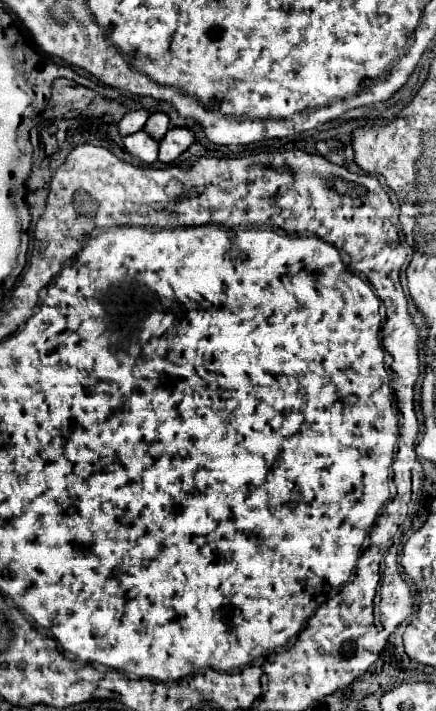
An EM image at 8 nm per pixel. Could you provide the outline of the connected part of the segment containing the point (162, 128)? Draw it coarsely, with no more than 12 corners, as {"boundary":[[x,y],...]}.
{"boundary":[[162,111],[152,113],[144,131],[158,141],[170,129],[170,119]]}

